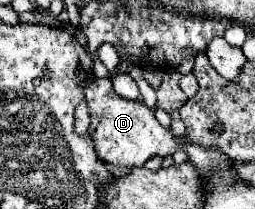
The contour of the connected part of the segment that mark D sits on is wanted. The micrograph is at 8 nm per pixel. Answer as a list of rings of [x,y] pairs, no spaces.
[[[91,77],[85,85],[87,105],[91,113],[91,127],[97,155],[115,167],[143,167],[151,157],[169,157],[177,149],[181,149],[181,141],[189,141],[187,137],[173,135],[171,127],[161,127],[159,121],[153,115],[153,109],[149,109],[143,101],[129,101],[121,99],[115,91],[109,79],[97,79]]]

